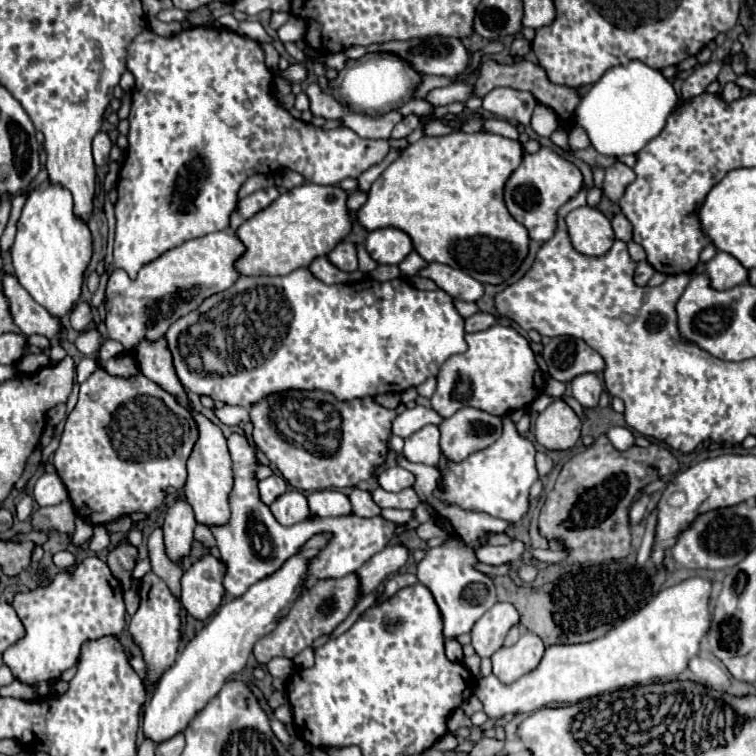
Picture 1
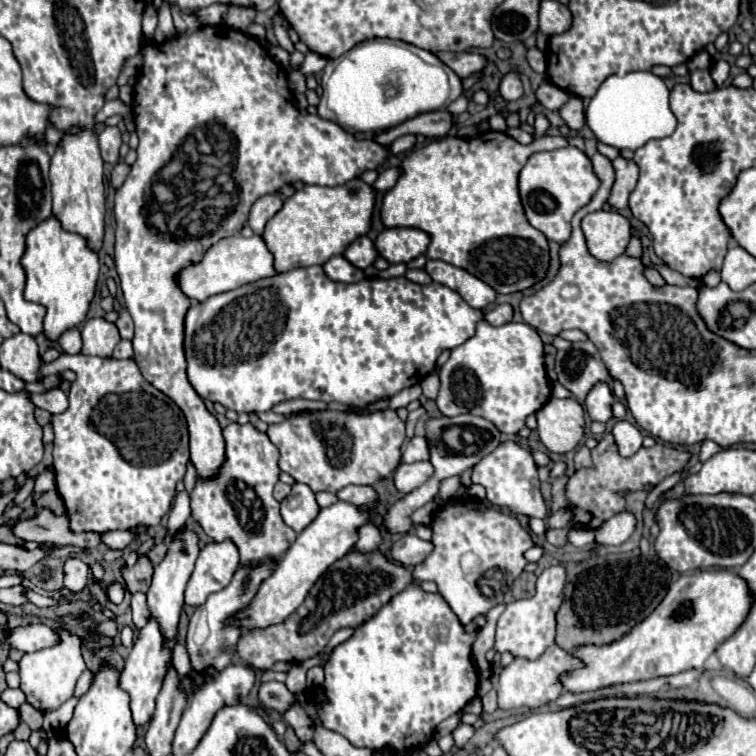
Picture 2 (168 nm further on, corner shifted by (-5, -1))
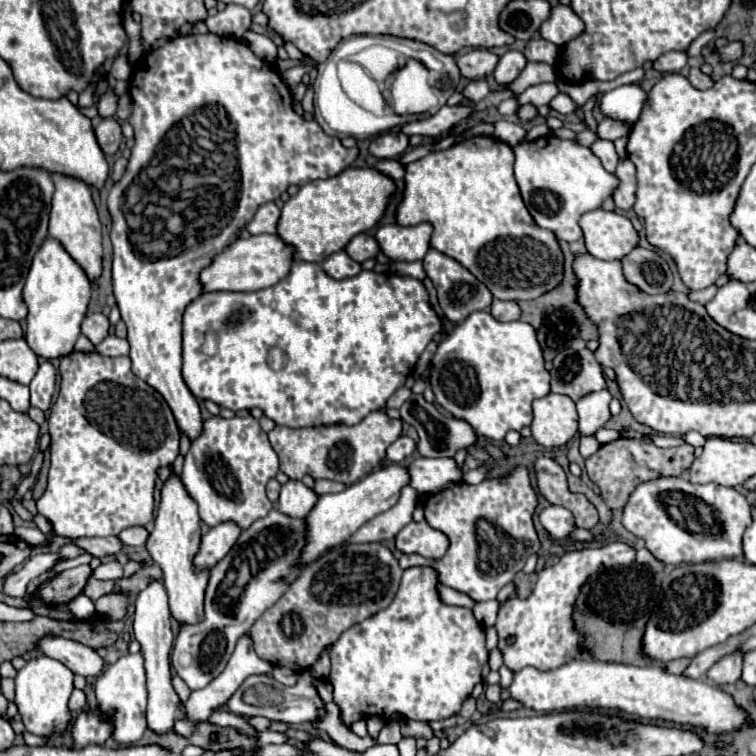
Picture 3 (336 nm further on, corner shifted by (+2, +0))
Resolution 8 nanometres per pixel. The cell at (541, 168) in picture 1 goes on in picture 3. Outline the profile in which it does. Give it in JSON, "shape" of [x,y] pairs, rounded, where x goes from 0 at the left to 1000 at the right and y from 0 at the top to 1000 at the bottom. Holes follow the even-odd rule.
{"shape":[[[726,176],[708,187],[679,192],[679,202],[681,237],[702,287],[713,300],[731,306],[742,319],[755,321],[769,316],[769,284],[792,276],[819,245],[819,237],[795,218],[792,208],[761,184],[739,184]]]}

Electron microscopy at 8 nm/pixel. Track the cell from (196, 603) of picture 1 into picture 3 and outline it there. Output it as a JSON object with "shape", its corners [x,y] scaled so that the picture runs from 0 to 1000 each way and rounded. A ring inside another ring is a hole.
{"shape":[[[308,689],[279,697],[266,713],[266,729],[261,731],[258,750],[282,753],[282,747],[287,747],[287,742],[292,742],[292,737],[298,737],[298,731],[303,731],[303,726],[311,721],[316,705],[319,700]]]}

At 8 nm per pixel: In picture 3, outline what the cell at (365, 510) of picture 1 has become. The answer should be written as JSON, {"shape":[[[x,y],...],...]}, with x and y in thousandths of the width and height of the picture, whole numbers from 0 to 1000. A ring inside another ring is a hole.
{"shape":[[[419,634],[414,647],[422,655],[430,655],[430,652],[448,652],[451,647],[456,647],[456,642],[454,639],[446,639],[446,636],[435,636],[435,634]]]}

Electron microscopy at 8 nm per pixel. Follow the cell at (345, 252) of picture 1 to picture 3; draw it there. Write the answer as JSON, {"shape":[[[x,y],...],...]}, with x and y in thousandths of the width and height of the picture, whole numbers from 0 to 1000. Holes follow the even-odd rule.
{"shape":[[[470,311],[462,324],[456,327],[456,332],[462,335],[462,340],[467,340],[472,348],[480,348],[485,343],[493,343],[499,335],[501,335],[501,321],[496,313],[491,311]]]}

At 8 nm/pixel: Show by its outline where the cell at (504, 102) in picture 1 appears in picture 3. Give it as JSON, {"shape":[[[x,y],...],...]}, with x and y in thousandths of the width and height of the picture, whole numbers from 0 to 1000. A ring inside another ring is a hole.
{"shape":[[[671,67],[663,78],[660,78],[660,86],[655,91],[655,107],[660,112],[671,112],[673,107],[679,107],[689,91],[697,86],[697,78],[692,75],[689,67]]]}

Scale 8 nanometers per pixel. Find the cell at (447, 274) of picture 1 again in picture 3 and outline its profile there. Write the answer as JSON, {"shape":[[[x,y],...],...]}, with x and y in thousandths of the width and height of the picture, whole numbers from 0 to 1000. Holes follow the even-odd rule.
{"shape":[[[567,329],[567,335],[560,343],[560,353],[562,353],[565,366],[573,372],[575,382],[578,382],[581,406],[597,427],[604,430],[604,427],[615,425],[626,411],[642,411],[649,406],[649,398],[652,398],[649,385],[628,364],[623,364],[607,345],[597,343],[594,337],[581,335],[578,329]]]}

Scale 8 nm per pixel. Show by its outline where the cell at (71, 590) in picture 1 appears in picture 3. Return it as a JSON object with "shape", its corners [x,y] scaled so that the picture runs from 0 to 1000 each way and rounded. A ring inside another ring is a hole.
{"shape":[[[60,866],[36,874],[36,880],[28,888],[22,888],[20,896],[20,933],[25,935],[25,946],[33,956],[33,964],[54,975],[62,975],[67,970],[86,970],[91,956],[97,954],[94,940],[89,935],[94,914],[97,888],[91,882]]]}

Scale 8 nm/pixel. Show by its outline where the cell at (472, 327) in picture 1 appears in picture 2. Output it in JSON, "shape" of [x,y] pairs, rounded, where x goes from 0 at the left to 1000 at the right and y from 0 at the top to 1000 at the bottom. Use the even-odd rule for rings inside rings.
{"shape":[[[659,402],[640,415],[640,423],[651,431],[664,431],[664,429],[677,423],[677,405],[675,402]]]}

